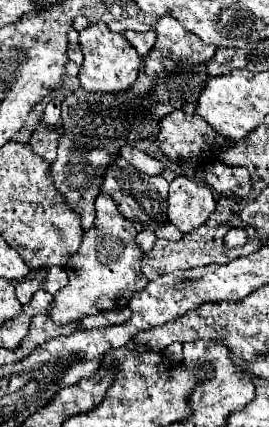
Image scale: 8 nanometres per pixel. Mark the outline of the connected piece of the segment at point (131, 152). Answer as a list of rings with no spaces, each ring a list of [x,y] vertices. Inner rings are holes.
[[[125,145],[125,147],[119,149],[119,153],[121,153],[135,169],[143,171],[145,175],[159,175],[159,173],[163,171],[163,165],[161,165],[155,157],[151,157],[151,155],[147,155],[147,153],[139,151],[137,147]]]

